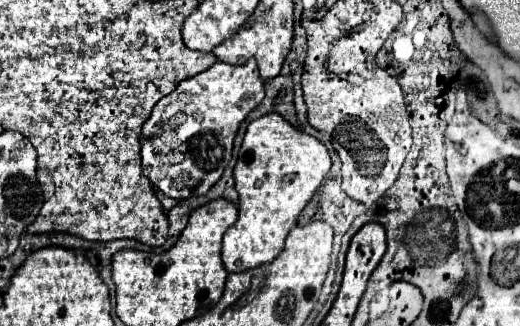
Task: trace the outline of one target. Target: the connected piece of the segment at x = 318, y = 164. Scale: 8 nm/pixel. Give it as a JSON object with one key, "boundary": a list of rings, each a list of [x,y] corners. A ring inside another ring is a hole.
{"boundary":[[[278,114],[262,116],[248,124],[244,142],[240,148],[240,158],[234,166],[234,184],[238,190],[238,220],[230,226],[222,240],[222,262],[228,272],[244,272],[262,264],[272,262],[284,248],[288,232],[296,226],[298,214],[304,210],[306,202],[312,198],[316,188],[322,184],[324,176],[330,170],[330,154],[322,142],[314,136],[298,132]]]}

